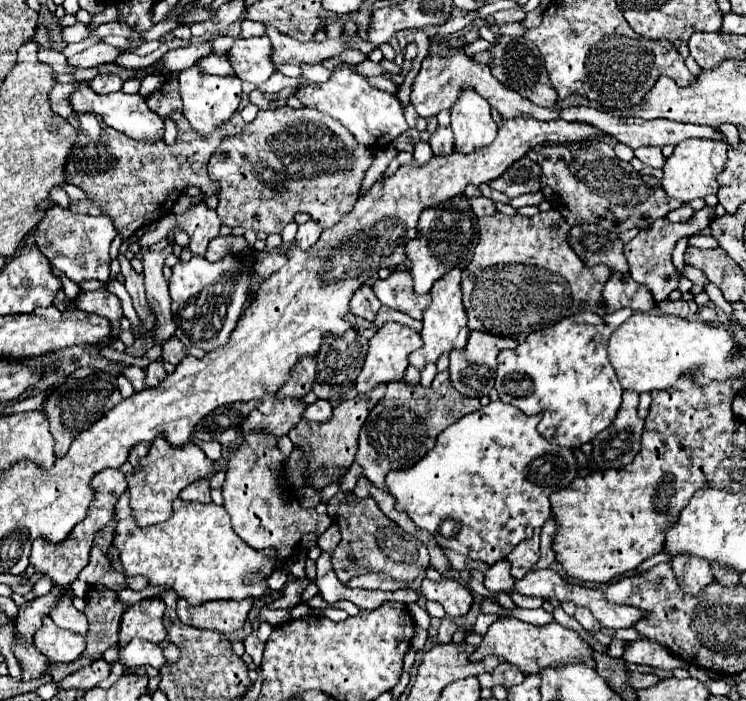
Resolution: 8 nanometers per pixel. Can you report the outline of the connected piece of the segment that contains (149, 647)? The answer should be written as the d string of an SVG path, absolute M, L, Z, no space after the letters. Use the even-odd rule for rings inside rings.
M132 640L126 648L120 648L120 658L118 658L122 664L126 664L128 668L132 666L152 666L156 670L162 670L164 666L168 666L170 662L166 660L166 656L162 654L160 646L158 644L152 644L152 642L146 642L146 640Z

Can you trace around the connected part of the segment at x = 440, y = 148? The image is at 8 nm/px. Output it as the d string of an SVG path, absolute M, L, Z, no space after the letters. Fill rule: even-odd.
M438 126L430 136L430 146L434 156L450 156L450 152L454 150L454 134L450 132L450 128Z

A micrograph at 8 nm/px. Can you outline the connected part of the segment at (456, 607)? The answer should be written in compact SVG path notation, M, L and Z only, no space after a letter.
M440 578L440 580L422 580L420 592L424 600L434 600L444 606L450 618L460 618L470 610L472 594L456 580L456 578Z

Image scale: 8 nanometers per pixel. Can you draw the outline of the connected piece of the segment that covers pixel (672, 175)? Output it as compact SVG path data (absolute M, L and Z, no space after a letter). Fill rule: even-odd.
M690 138L678 144L670 158L666 158L664 164L664 176L662 176L662 188L668 196L678 198L682 202L690 202L694 198L704 198L708 194L718 194L720 182L718 176L726 168L726 142L710 142L702 138Z

